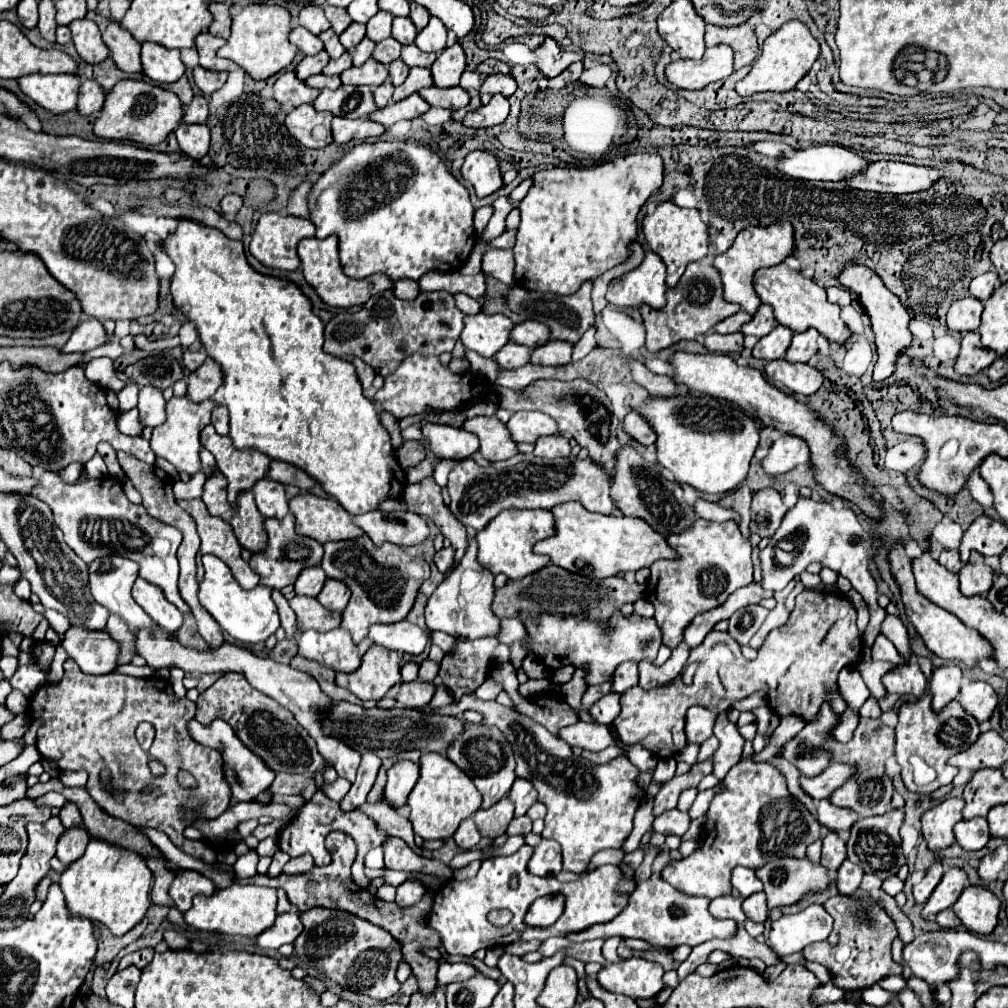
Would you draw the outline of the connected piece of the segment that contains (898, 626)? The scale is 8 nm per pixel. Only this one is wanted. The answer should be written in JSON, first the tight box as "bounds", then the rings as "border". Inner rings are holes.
{"bounds":[881,614,911,658],"border":[[[887,614],[883,624],[881,624],[881,634],[889,636],[891,642],[897,646],[897,650],[901,654],[905,654],[905,658],[911,656],[911,648],[909,648],[909,634],[907,628],[903,624],[903,620],[897,614]]]}

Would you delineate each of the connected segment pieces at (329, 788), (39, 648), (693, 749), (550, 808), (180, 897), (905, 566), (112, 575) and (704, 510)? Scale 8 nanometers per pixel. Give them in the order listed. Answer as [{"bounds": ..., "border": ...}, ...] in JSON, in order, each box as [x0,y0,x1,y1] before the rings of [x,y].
[{"bounds":[321,778,351,802],"border":[[[337,778],[333,784],[325,784],[321,790],[335,802],[341,802],[345,798],[345,794],[349,792],[351,788],[351,782],[349,780],[343,780],[343,778]]]},{"bounds":[33,642,55,674],"border":[[[35,642],[33,646],[33,658],[35,658],[35,664],[47,674],[49,672],[49,666],[51,666],[51,660],[53,660],[53,654],[55,654],[55,646],[51,642]]]},{"bounds":[675,744,699,766],"border":[[[687,744],[687,746],[675,756],[675,760],[683,760],[683,762],[687,762],[687,764],[691,766],[691,764],[697,762],[697,754],[699,754],[699,746],[695,746],[695,744]]]},{"bounds":[455,694,643,874],"border":[[[467,694],[457,702],[455,712],[461,714],[465,710],[477,710],[483,716],[483,724],[497,726],[505,734],[515,752],[515,774],[533,782],[539,800],[547,806],[543,838],[555,838],[561,844],[563,870],[577,874],[585,872],[585,866],[595,852],[623,846],[633,830],[633,814],[643,798],[643,790],[635,784],[639,770],[629,762],[629,758],[621,756],[607,764],[593,764],[575,756],[571,748],[545,730],[545,726],[497,704],[495,700],[481,700],[475,694]]]},{"bounds":[169,870,215,912],"border":[[[195,870],[179,872],[169,888],[169,896],[173,898],[175,906],[181,912],[187,912],[191,908],[191,900],[197,894],[213,894],[213,892],[215,892],[215,884],[207,876]]]},{"bounds":[891,546,993,668],"border":[[[897,546],[891,554],[891,568],[893,568],[893,574],[901,586],[901,596],[903,596],[903,604],[905,604],[905,612],[909,616],[909,620],[913,622],[913,626],[917,628],[917,632],[921,634],[925,646],[935,652],[937,656],[945,658],[945,660],[959,660],[961,664],[965,664],[967,668],[973,668],[977,666],[979,660],[983,658],[993,658],[993,646],[989,646],[989,642],[985,642],[985,638],[981,638],[981,634],[977,634],[977,630],[971,630],[967,628],[957,616],[953,616],[951,612],[935,606],[933,602],[929,602],[925,596],[921,596],[917,592],[917,586],[915,586],[915,578],[913,578],[913,572],[911,572],[911,558],[905,556],[905,550],[903,546]]]},{"bounds":[89,556,157,630],"border":[[[121,556],[99,558],[89,566],[89,588],[91,588],[93,598],[101,606],[105,606],[111,614],[117,614],[119,618],[123,618],[129,628],[133,628],[133,630],[141,630],[145,626],[155,628],[157,624],[145,614],[145,610],[131,596],[131,586],[133,586],[133,582],[137,578],[137,570],[139,570],[139,566],[129,558],[121,558]]]},{"bounds":[693,498,739,524],"border":[[[697,498],[693,502],[693,510],[699,518],[707,518],[707,520],[717,520],[717,522],[723,522],[723,520],[735,520],[739,524],[739,516],[733,512],[733,510],[727,510],[727,508],[721,508],[713,502],[707,502],[703,498]]]}]

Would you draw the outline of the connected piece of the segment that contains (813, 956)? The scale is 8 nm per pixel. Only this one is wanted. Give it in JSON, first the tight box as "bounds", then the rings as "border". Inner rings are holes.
{"bounds":[803,894,903,992],"border":[[[837,894],[829,898],[823,906],[833,916],[835,926],[825,942],[815,942],[813,946],[807,946],[803,950],[807,960],[823,964],[833,974],[835,986],[843,992],[859,992],[873,986],[885,976],[903,972],[903,966],[891,958],[891,942],[897,936],[893,920],[885,910],[877,910],[877,914],[873,914],[873,918],[877,918],[877,926],[865,926],[865,920],[859,918],[859,904],[861,902],[851,896]]]}

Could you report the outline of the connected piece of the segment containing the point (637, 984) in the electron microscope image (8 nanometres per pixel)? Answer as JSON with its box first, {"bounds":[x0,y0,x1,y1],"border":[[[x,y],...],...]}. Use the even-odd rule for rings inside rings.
{"bounds":[597,958,663,996],"border":[[[629,958],[621,964],[605,964],[597,974],[599,984],[609,992],[627,996],[655,996],[663,988],[663,966],[645,958]]]}

